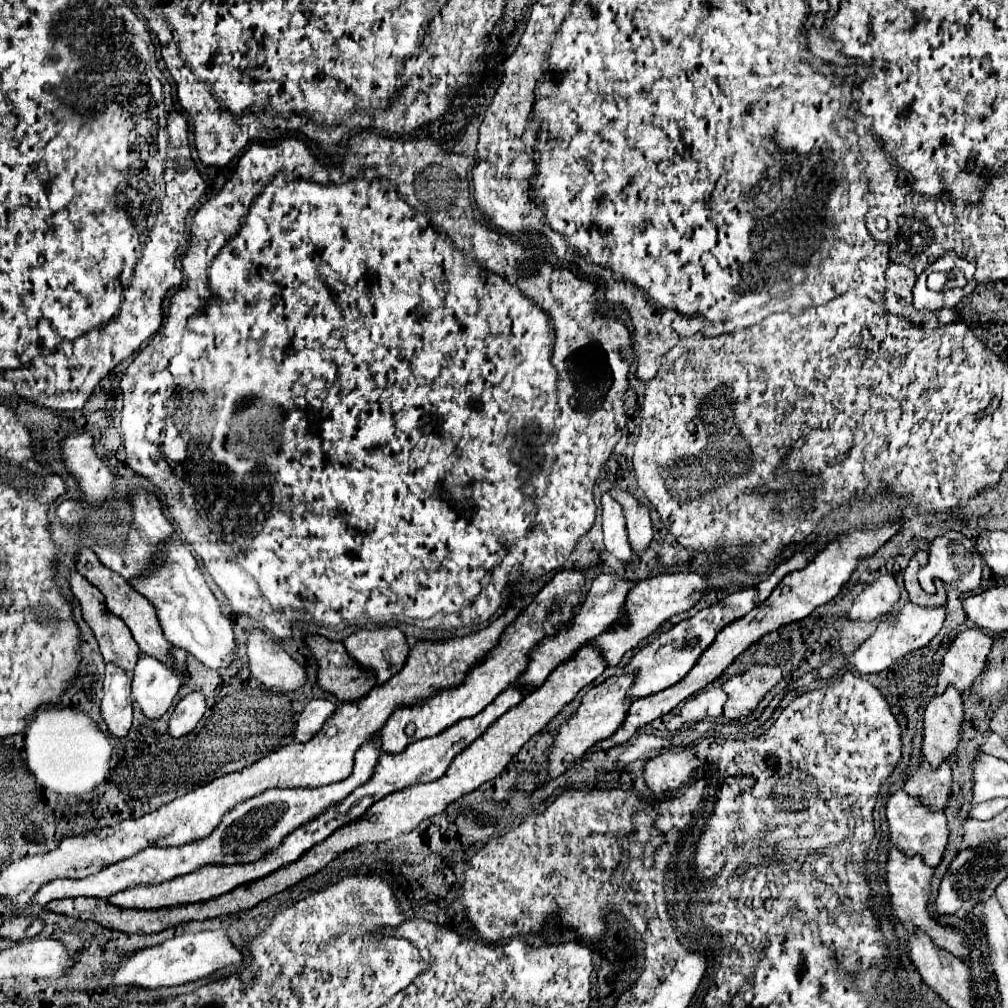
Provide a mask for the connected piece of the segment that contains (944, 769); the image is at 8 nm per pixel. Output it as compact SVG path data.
M922 762L916 772L912 772L904 784L904 790L912 796L924 798L932 808L942 810L948 802L952 786L952 772L946 762L938 768L932 768L928 762Z

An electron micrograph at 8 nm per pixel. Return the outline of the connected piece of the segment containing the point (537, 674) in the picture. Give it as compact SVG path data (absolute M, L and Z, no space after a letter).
M600 574L600 576L596 576L592 580L592 586L590 586L590 590L586 594L586 600L584 600L582 608L574 614L574 618L570 622L570 628L562 630L562 634L558 634L556 638L546 638L542 642L542 646L532 652L530 666L524 672L524 676L520 676L518 682L536 682L536 688L538 688L558 664L568 660L578 648L582 648L584 644L588 644L590 640L594 640L602 632L606 632L608 626L614 624L620 618L620 614L624 610L624 604L626 604L626 596L628 596L628 592L632 588L634 588L632 580L624 580L624 578L616 576L616 574Z

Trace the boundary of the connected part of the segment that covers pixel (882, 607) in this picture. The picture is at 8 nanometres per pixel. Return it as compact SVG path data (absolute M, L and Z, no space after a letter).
M882 576L864 586L864 590L856 596L850 618L858 620L874 620L878 616L886 616L892 612L894 602L900 598L900 590L892 576Z

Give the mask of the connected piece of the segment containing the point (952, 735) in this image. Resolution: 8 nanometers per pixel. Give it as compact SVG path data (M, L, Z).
M948 686L944 694L928 698L922 724L922 754L932 766L956 752L960 722L962 698L954 686Z

